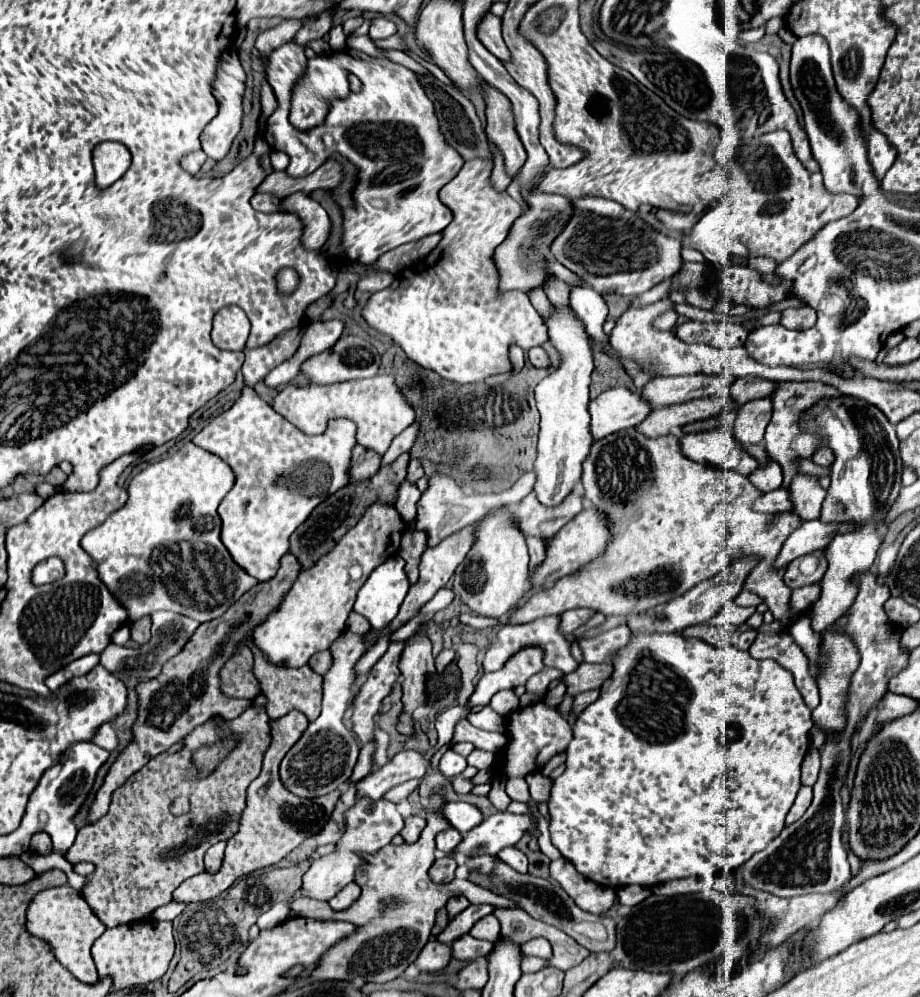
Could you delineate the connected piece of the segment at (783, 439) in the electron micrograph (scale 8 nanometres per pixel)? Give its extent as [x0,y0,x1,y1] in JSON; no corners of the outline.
[765,381,839,487]

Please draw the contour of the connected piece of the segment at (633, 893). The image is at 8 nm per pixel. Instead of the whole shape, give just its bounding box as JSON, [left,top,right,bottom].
[616,885,652,906]

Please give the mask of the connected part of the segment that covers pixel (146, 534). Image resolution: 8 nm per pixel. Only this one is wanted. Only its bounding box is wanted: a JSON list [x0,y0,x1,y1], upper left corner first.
[81,443,257,621]

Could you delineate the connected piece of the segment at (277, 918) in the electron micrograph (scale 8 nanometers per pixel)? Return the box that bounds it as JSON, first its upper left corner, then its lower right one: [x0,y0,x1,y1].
[257,901,291,929]

